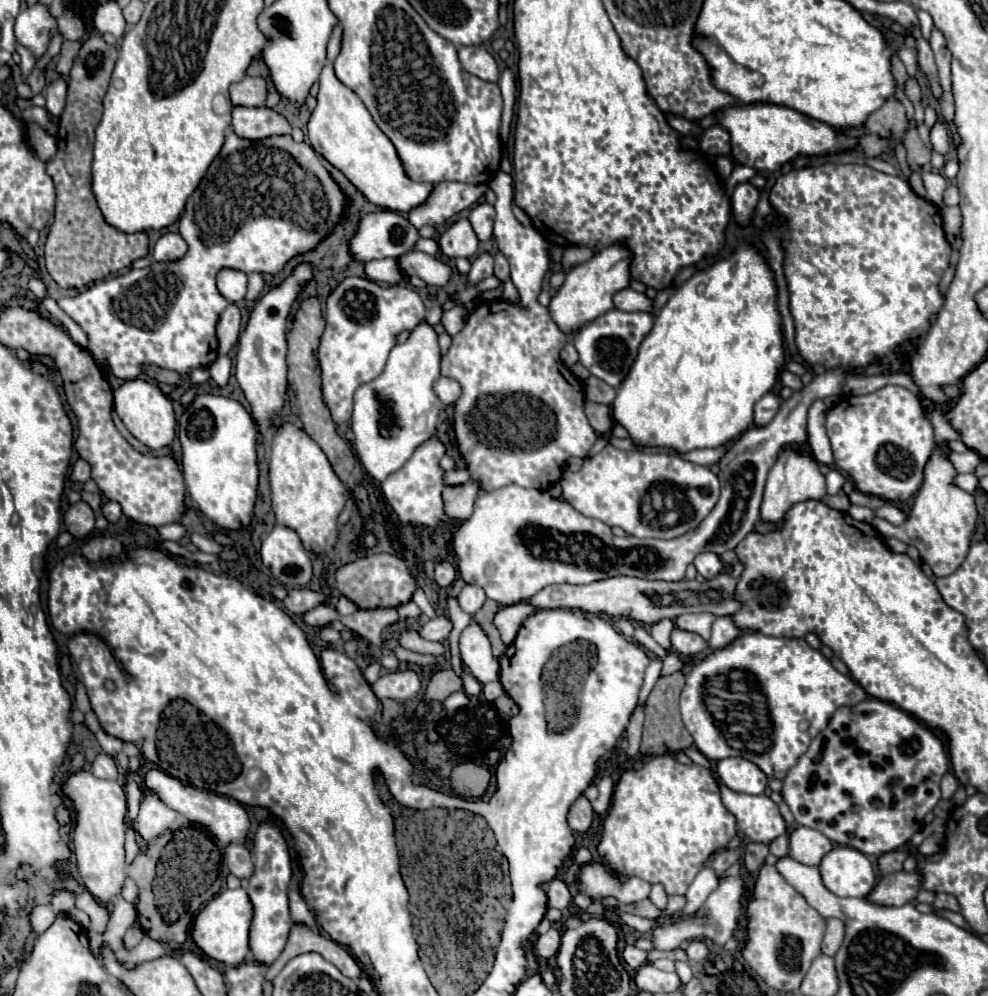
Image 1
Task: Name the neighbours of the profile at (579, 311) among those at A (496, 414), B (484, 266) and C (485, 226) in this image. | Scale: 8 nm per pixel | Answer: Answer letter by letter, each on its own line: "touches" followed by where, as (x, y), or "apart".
A: touches (556, 324)
B: apart
C: apart

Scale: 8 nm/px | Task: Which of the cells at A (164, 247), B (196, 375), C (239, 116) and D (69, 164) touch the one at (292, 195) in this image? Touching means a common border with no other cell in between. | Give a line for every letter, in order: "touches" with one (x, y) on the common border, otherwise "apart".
A: touches (177, 258)
B: touches (195, 367)
C: touches (259, 138)
D: touches (105, 278)

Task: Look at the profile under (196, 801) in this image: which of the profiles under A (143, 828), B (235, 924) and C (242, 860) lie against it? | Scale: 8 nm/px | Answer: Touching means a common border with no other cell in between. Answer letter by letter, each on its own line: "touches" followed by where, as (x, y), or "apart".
A: touches (163, 802)
B: apart
C: touches (234, 842)

